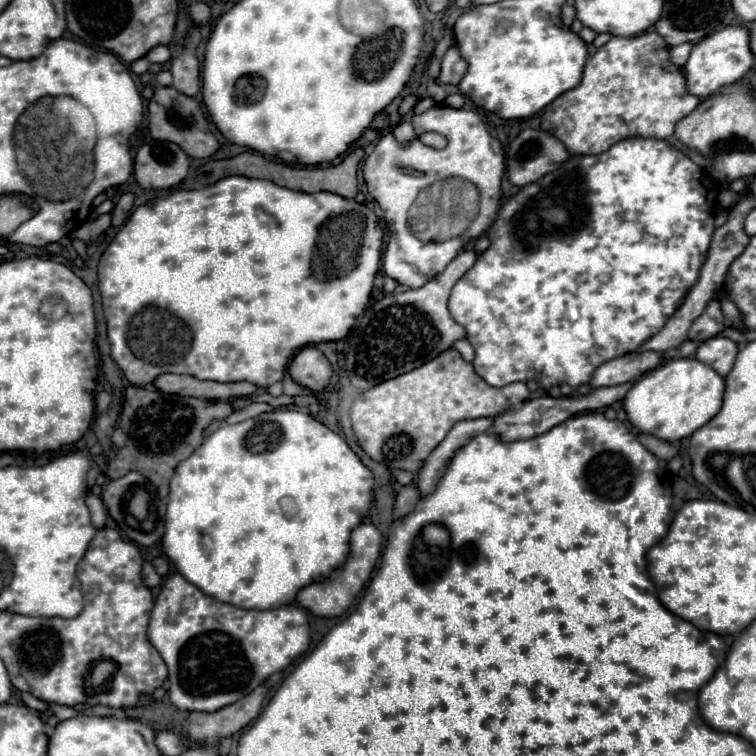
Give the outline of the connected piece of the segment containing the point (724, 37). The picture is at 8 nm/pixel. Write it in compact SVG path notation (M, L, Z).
M726 26L714 32L712 36L706 36L692 48L690 58L684 64L686 88L690 94L706 98L712 92L718 92L722 86L728 86L730 82L738 82L740 78L744 78L752 66L754 66L754 56L748 48L748 30L740 26Z

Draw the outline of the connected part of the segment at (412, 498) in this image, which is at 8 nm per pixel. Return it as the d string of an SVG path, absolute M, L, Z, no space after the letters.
M408 484L408 486L402 486L400 488L400 492L396 494L396 502L394 502L394 516L396 518L406 518L412 510L414 510L414 506L416 506L416 502L418 502L418 498L420 498L420 492L418 492L418 488L416 486L412 486L412 484Z

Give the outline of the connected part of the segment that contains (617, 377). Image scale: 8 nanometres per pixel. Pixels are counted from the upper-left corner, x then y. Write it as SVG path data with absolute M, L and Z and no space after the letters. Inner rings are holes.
M654 350L646 352L632 352L618 356L614 360L604 362L600 368L596 368L590 386L602 388L602 386L616 386L624 382L634 382L648 370L654 370L662 364L662 354Z

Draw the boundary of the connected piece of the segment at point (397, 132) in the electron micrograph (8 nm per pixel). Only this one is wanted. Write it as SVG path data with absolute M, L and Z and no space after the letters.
M402 122L402 124L398 124L398 126L392 130L392 134L394 134L396 140L400 140L400 142L410 142L410 140L416 138L414 128L412 128L410 122Z

